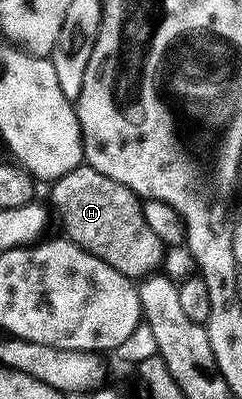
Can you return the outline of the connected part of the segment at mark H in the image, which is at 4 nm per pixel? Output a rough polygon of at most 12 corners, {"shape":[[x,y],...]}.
{"shape":[[78,167],[52,182],[64,236],[130,279],[166,246],[123,183]]}

